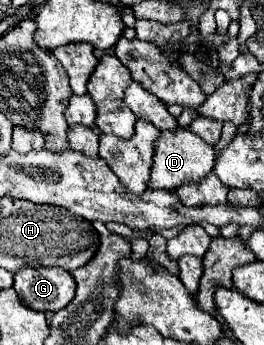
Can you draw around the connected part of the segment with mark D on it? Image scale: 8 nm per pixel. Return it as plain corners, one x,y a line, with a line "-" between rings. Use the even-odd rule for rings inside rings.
178,128
176,132
164,130
154,140
154,164
150,170
148,188
156,190
176,190
180,184
202,180
214,170
214,148
192,134
188,128

